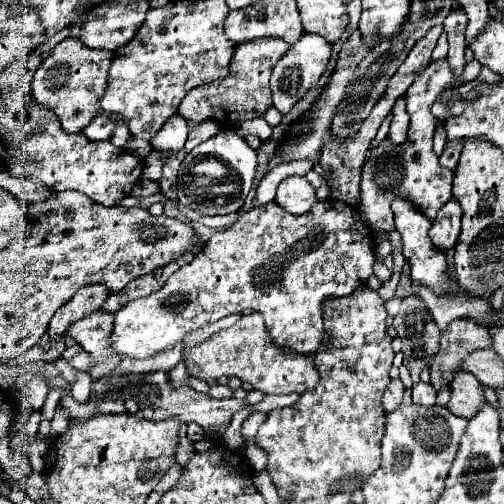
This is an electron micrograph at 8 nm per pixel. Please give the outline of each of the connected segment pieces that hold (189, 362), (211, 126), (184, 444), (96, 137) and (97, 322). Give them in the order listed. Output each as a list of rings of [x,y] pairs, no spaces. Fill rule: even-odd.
[[[260,313],[242,315],[236,325],[214,333],[210,339],[184,353],[188,373],[202,381],[228,375],[250,383],[254,389],[262,393],[274,395],[312,391],[318,383],[318,369],[314,367],[314,361],[310,357],[294,357],[280,353],[280,349],[270,343]]]
[[[206,121],[202,125],[198,125],[193,131],[188,134],[188,141],[186,141],[186,147],[184,147],[184,153],[188,155],[196,145],[207,141],[210,137],[213,137],[220,131],[220,125],[214,123],[214,121]]]
[[[182,425],[182,429],[180,429],[180,445],[178,445],[178,453],[176,453],[176,463],[180,465],[180,467],[186,467],[186,463],[192,459],[192,455],[194,455],[194,445],[188,441],[188,437],[186,437],[186,425]]]
[[[100,115],[100,117],[94,117],[94,119],[90,121],[90,125],[84,127],[82,135],[84,135],[86,139],[90,139],[90,141],[106,141],[106,139],[110,139],[112,129],[114,129],[114,123],[112,123],[108,117]]]
[[[94,311],[92,315],[80,319],[78,323],[72,323],[68,329],[68,335],[76,339],[76,343],[88,351],[96,359],[108,359],[116,357],[118,353],[110,347],[110,331],[114,325],[114,315],[106,311]]]

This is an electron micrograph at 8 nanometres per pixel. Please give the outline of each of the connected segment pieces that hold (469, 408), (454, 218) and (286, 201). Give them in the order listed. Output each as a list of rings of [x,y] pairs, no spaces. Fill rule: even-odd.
[[[458,371],[450,385],[448,409],[458,417],[470,419],[480,411],[482,403],[486,403],[486,399],[478,379],[466,371]]]
[[[448,201],[436,215],[434,225],[430,229],[430,239],[432,243],[442,249],[448,251],[458,243],[458,235],[460,235],[460,217],[462,217],[462,207],[458,205],[458,201]]]
[[[288,177],[276,189],[276,203],[292,215],[304,215],[316,201],[316,191],[306,177]]]

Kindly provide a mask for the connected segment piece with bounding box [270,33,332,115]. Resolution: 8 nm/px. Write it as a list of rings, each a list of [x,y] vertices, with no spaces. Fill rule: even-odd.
[[[302,35],[302,39],[298,43],[294,43],[290,47],[290,51],[278,61],[278,65],[272,71],[272,99],[274,99],[274,107],[286,115],[290,113],[290,109],[318,83],[318,79],[322,77],[322,73],[328,67],[330,61],[330,53],[332,53],[332,45],[322,39],[320,35]]]

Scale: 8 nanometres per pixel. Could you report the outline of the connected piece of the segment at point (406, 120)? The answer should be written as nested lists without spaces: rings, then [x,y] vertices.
[[[398,97],[394,103],[394,109],[392,109],[388,139],[394,141],[394,145],[402,145],[408,139],[408,127],[410,127],[410,117],[406,113],[406,101],[404,101],[404,97]]]

